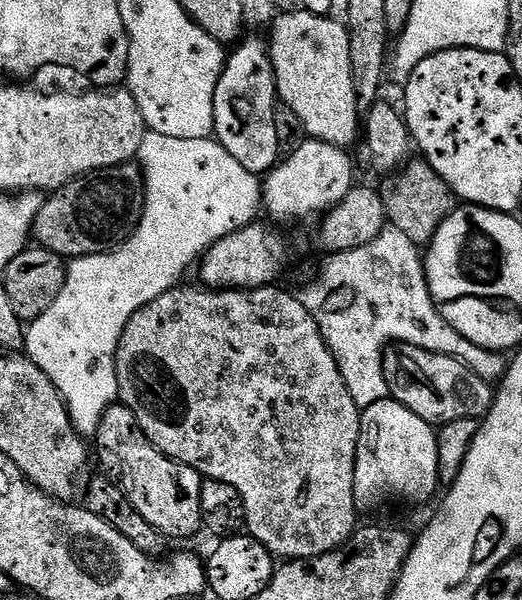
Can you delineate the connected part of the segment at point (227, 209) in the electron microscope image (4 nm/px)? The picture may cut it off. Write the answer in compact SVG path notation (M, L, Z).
M146 141L141 147L139 156L140 166L145 172L145 212L133 236L122 247L118 247L115 251L108 251L105 255L85 255L82 259L72 260L71 265L66 266L65 284L59 297L55 297L55 301L51 305L51 309L47 309L47 313L43 313L38 319L34 319L28 324L25 333L24 354L28 355L29 360L35 365L39 365L39 369L43 369L43 373L47 373L47 377L51 377L55 389L59 389L59 393L67 405L73 429L83 437L96 436L97 426L103 413L108 407L112 407L114 403L118 402L117 346L119 345L119 337L123 337L123 329L127 329L127 321L131 321L131 317L135 317L135 313L139 313L139 309L143 309L143 305L155 301L155 297L159 297L170 291L172 287L178 286L184 280L181 278L188 273L189 266L192 263L194 266L201 256L219 240L241 230L242 227L248 227L260 216L257 214L262 214L263 211L262 180L247 169L243 169L243 165L239 165L239 161L235 161L235 157L231 157L231 153L227 153L227 149L223 149L221 143L216 141L210 141L210 143L152 143Z

